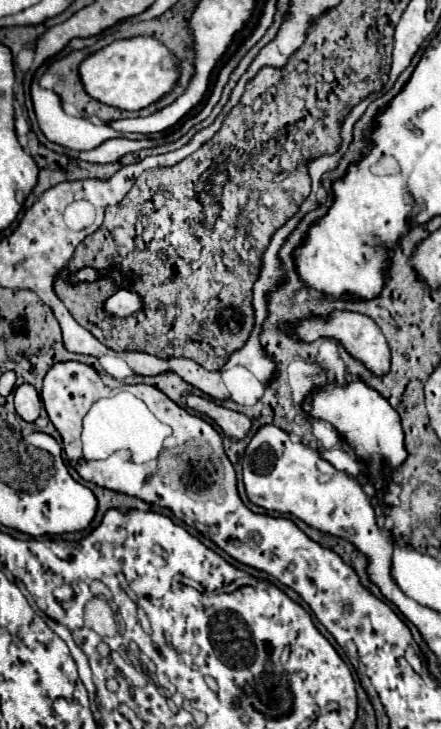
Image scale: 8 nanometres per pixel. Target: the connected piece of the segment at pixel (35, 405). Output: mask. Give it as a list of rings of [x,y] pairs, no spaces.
[[[30,384],[16,386],[16,390],[14,390],[14,406],[16,406],[16,412],[26,422],[34,422],[38,418],[38,414],[40,414],[40,408],[42,408],[36,388],[30,386]]]

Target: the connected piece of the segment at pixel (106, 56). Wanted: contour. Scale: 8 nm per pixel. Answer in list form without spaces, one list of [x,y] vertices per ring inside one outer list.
[[[136,36],[126,40],[116,40],[98,52],[90,54],[80,62],[78,68],[80,82],[88,96],[94,100],[120,108],[120,110],[142,110],[148,104],[164,96],[176,82],[176,58],[166,46],[152,36]]]

